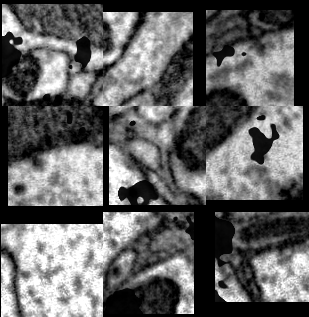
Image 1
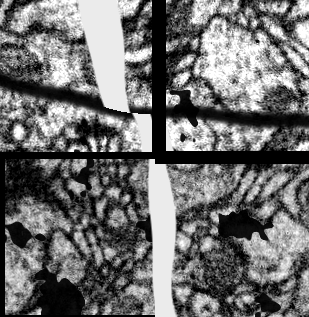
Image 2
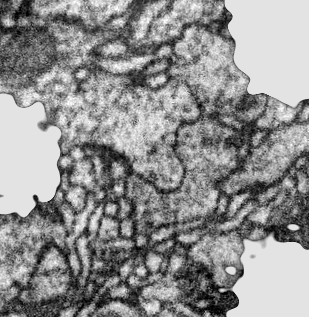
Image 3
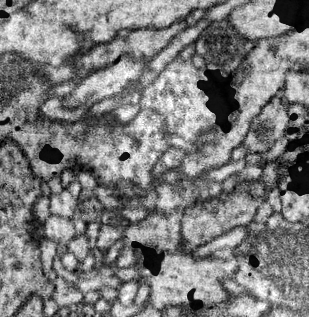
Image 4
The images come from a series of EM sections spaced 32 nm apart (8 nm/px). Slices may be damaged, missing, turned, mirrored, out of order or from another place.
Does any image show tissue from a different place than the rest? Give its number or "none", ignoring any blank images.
1

